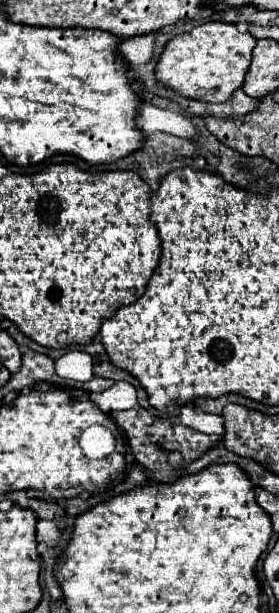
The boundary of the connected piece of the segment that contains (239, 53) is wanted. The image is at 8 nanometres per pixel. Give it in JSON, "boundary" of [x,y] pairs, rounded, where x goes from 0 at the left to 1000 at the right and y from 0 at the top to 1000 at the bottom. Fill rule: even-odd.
{"boundary":[[[735,36],[685,52],[627,59],[584,82],[556,124],[599,144],[728,166],[814,166],[828,153],[871,140],[878,121],[900,108],[900,85],[914,62],[892,52],[857,52],[842,39]]]}

